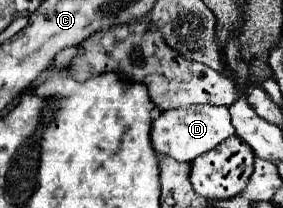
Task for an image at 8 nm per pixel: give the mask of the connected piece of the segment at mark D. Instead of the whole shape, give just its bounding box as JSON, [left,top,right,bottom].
[151,104,231,162]

